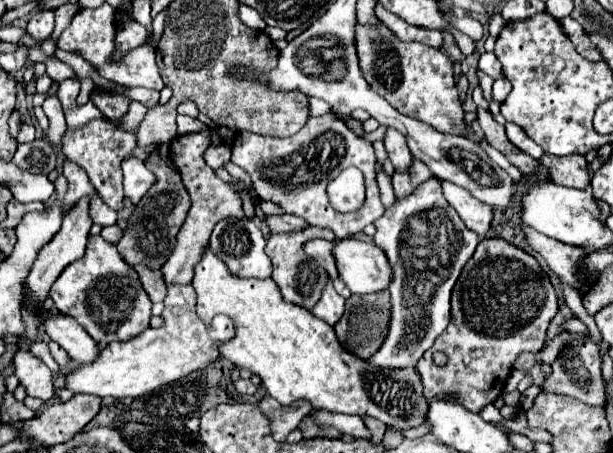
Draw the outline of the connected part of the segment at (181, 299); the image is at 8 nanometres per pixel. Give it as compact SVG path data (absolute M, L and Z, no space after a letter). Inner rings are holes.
M171 286L161 316L165 320L161 328L149 328L127 342L111 342L99 352L97 360L77 366L65 376L65 388L73 394L93 394L101 398L111 396L115 400L137 398L159 386L181 380L193 370L203 370L219 356L217 344L233 338L235 334L231 318L223 314L215 316L211 326L203 326L195 314L193 286Z

